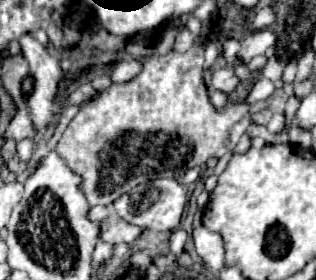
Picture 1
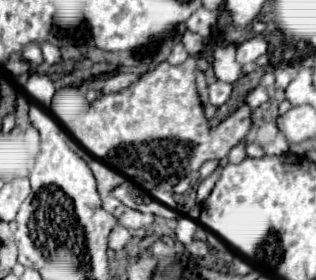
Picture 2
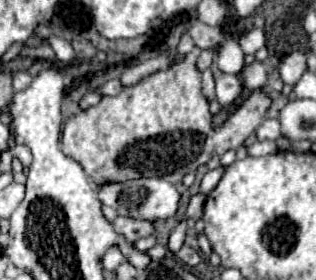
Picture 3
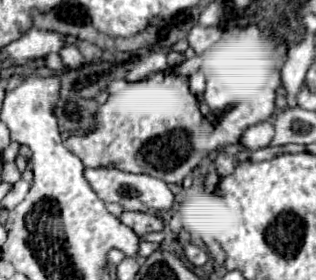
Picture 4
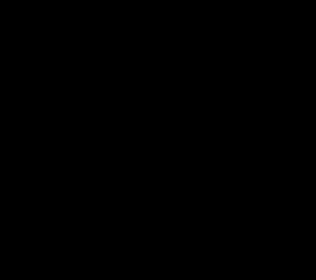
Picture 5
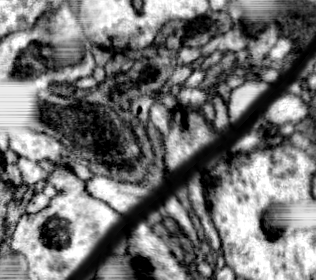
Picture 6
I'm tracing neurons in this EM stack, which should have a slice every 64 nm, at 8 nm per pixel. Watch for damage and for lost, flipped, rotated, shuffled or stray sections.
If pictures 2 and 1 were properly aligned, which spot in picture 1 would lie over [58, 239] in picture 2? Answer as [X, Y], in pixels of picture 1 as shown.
[50, 246]

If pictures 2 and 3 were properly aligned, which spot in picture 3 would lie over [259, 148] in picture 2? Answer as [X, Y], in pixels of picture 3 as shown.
[265, 140]

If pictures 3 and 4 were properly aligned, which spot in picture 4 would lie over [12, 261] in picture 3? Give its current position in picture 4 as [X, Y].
[5, 260]

